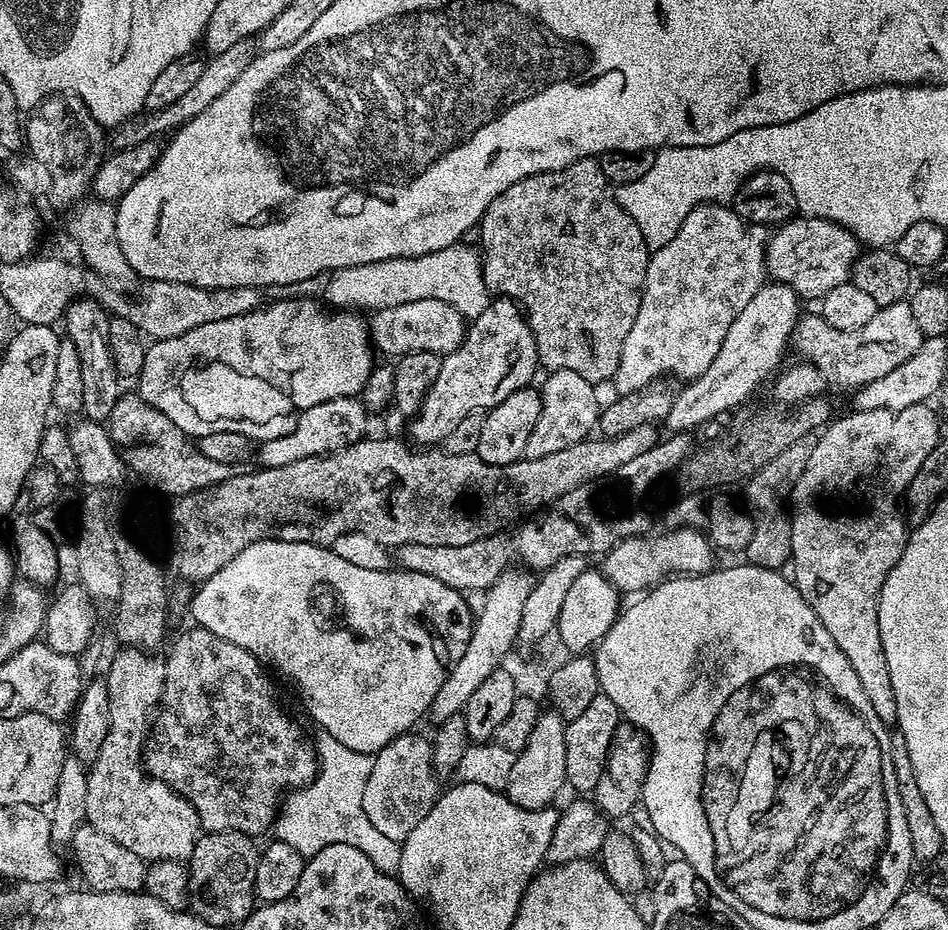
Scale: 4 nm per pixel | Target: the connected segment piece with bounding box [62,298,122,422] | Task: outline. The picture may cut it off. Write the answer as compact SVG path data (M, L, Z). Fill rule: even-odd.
M87 298L73 300L62 317L63 335L74 346L78 362L82 362L82 413L87 419L101 422L107 422L111 418L114 406L122 395L122 380L116 375L116 367L110 358L109 319L110 313L97 300Z

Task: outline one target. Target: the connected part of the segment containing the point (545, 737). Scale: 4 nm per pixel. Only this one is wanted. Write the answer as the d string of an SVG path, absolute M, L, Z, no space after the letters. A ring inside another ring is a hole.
M544 710L539 716L532 728L532 733L525 744L525 748L515 755L514 766L510 768L510 774L507 775L507 782L504 790L506 795L518 806L523 808L547 808L552 801L563 790L567 780L566 772L566 748L565 748L565 721L554 711Z

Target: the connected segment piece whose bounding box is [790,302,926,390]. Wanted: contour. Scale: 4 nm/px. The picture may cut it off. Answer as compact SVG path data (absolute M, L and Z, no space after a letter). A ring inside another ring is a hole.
M901 302L877 308L874 318L870 318L866 326L858 326L858 330L834 330L834 326L830 326L818 314L801 315L792 331L790 344L804 355L801 357L807 363L815 366L824 375L829 385L837 384L840 388L855 390L863 384L874 382L874 378L880 378L882 374L888 374L890 370L894 370L894 366L902 366L902 362L906 362L906 358L910 358L910 354L914 354L914 350L918 350L918 346L922 346L925 339L922 330L918 330L918 322L914 322L914 314L910 314L910 306Z

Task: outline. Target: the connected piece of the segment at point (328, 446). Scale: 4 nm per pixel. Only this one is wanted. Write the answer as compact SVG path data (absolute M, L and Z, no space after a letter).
M355 396L334 398L330 402L322 402L318 406L310 406L310 410L300 413L296 418L294 430L290 434L282 434L282 438L263 441L258 448L260 468L274 466L290 466L290 462L302 462L302 458L329 456L331 452L342 450L346 446L354 446L354 442L365 439L370 413Z

